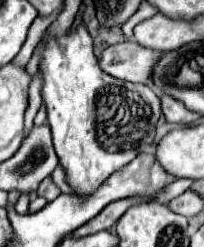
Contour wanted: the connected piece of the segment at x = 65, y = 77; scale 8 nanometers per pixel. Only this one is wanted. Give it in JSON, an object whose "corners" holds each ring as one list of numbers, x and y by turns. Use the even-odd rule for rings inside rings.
{"corners":[[78,26,76,30,68,30,62,38,48,40,44,46,40,70,44,72,42,86,42,102,48,108,48,124,52,128,54,150,60,160,60,166,66,172,66,182,76,196,92,196,96,188,116,170,130,164,146,146,154,142,156,122,162,114,160,98,144,84,132,84,106,74,92,52,92,38,86,26]]}

